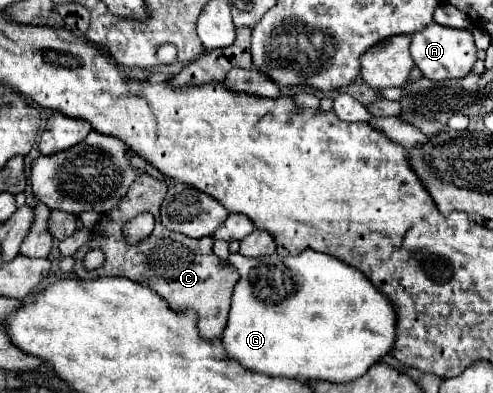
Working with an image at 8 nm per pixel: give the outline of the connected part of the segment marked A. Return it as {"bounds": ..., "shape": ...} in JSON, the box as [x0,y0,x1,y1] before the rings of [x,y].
{"bounds":[410,23,476,81],"shape":[[[430,23],[430,27],[424,27],[422,31],[412,35],[410,53],[414,63],[420,67],[422,75],[432,81],[444,81],[444,79],[462,79],[466,77],[474,63],[476,63],[476,45],[472,39],[470,29],[452,29],[438,23]]]}

